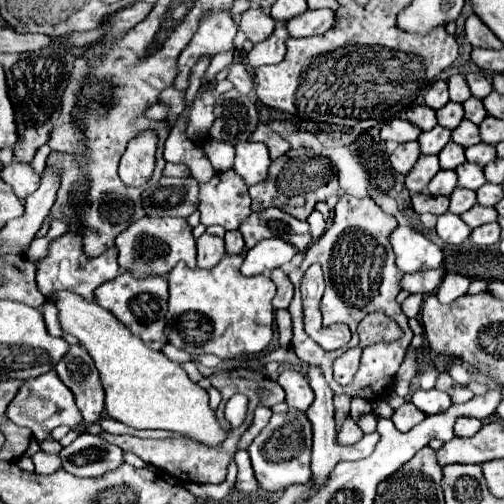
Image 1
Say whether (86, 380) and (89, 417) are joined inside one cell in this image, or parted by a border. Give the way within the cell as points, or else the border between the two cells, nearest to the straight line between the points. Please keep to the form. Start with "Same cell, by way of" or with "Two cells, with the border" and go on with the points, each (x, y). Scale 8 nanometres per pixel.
Same cell, by way of (89, 399)

